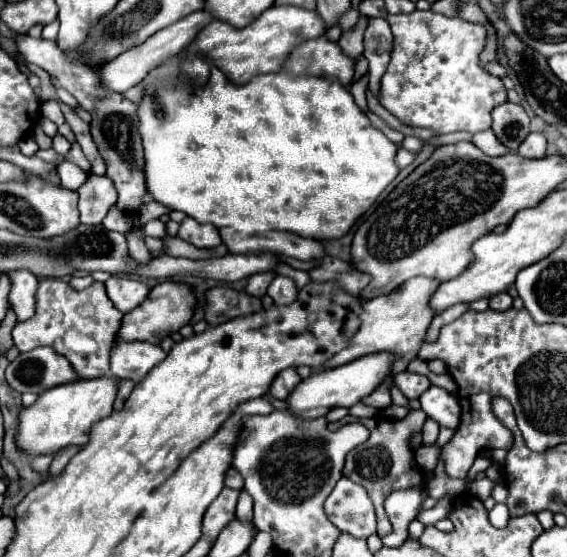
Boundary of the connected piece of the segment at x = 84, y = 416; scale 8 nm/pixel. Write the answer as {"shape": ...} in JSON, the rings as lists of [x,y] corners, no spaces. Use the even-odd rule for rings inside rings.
{"shape":[[[94,378],[94,380],[76,380],[60,384],[44,392],[36,404],[20,412],[16,444],[30,456],[38,454],[56,454],[64,446],[84,446],[92,424],[108,418],[112,414],[112,404],[116,400],[118,378]]]}

